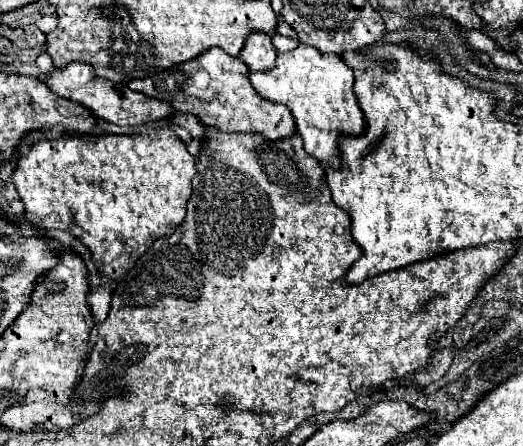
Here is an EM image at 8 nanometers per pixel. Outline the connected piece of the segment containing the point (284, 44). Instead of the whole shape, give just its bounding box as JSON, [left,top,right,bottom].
[272,34,298,52]

